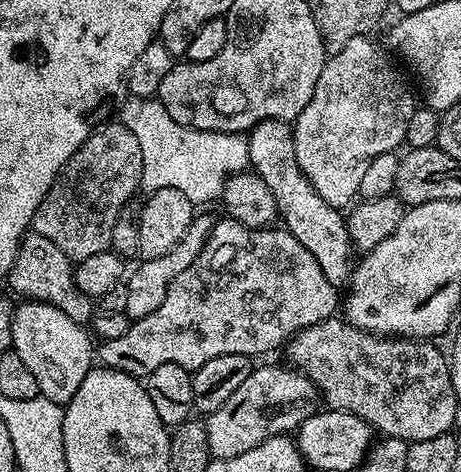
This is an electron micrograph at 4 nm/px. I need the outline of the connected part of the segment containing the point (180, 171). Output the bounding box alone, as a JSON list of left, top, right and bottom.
[119,96,250,203]

